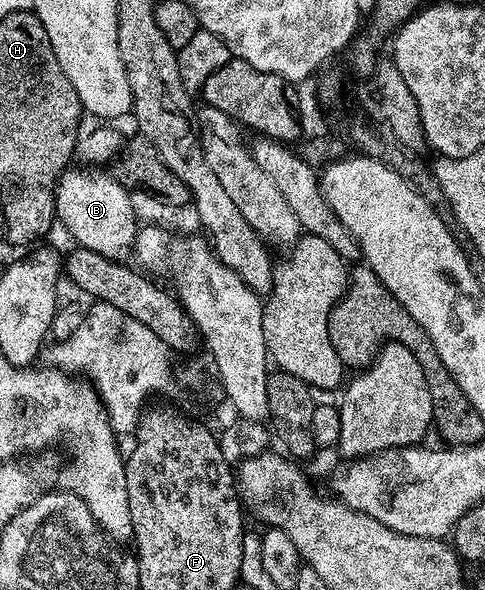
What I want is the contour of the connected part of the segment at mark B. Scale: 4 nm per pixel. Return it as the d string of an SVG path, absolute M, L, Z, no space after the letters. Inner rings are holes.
M65 170L56 180L56 219L64 222L65 229L76 238L75 242L79 246L102 254L110 260L119 260L124 257L120 255L127 251L129 254L133 250L138 230L136 211L132 208L131 197L128 196L129 188L119 178L116 180L108 175L100 175L95 179L84 171L72 170Z

